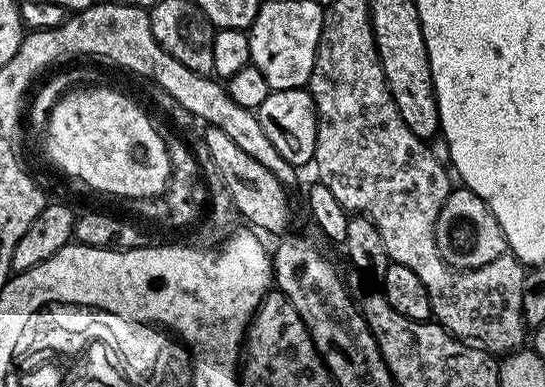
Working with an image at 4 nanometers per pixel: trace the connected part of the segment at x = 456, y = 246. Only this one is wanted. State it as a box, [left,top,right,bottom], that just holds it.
[434,188,508,270]

